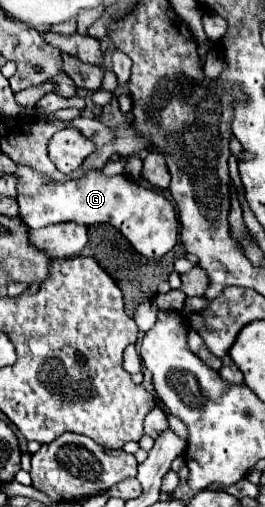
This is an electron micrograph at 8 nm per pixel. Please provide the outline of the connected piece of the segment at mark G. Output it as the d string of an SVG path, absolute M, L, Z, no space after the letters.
M17 164L17 202L19 216L29 228L43 228L61 222L83 226L111 224L139 254L147 258L161 258L177 242L179 222L171 202L161 192L143 188L123 174L107 176L103 170L89 170L81 180L51 182L47 176L41 176L41 172L33 172L29 164Z

